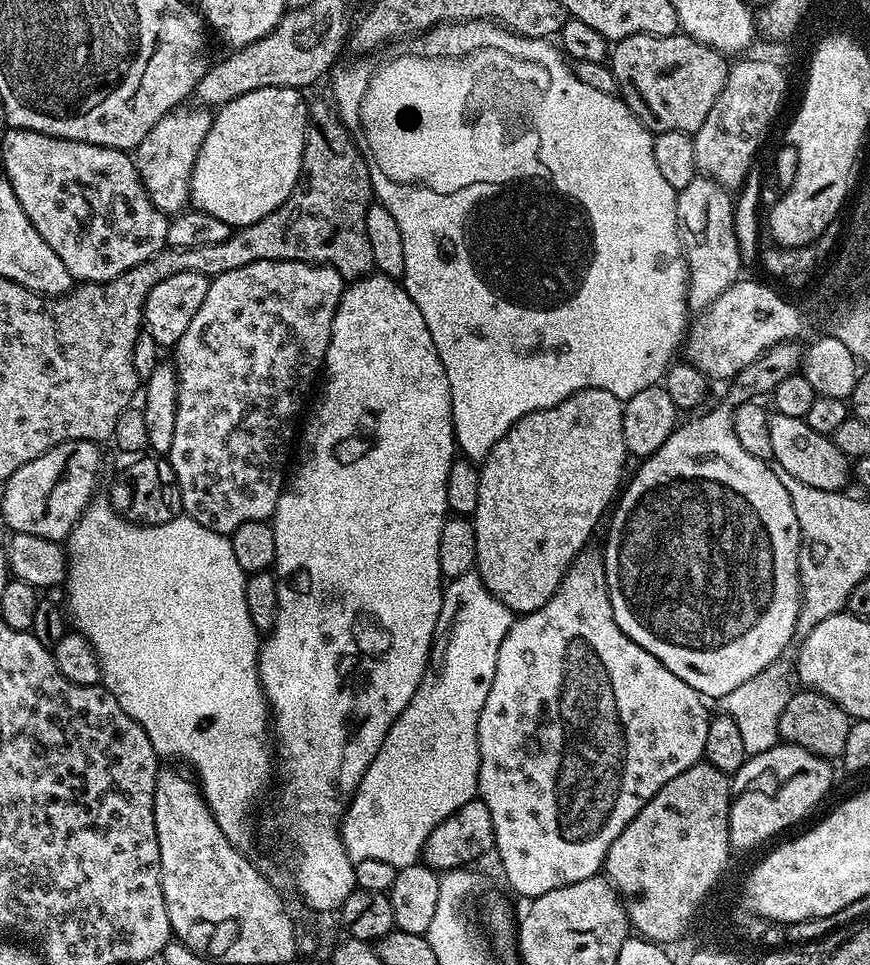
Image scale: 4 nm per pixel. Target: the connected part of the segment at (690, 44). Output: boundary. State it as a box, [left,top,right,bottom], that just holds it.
[610,34,730,134]

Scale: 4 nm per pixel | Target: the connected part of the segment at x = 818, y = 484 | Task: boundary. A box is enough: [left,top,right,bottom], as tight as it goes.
[768,411,850,492]

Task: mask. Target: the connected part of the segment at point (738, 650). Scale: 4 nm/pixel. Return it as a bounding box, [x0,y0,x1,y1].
[602,404,802,698]

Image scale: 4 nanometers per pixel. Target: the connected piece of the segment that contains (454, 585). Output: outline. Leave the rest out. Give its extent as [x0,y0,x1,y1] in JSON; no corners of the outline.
[339,570,514,870]

